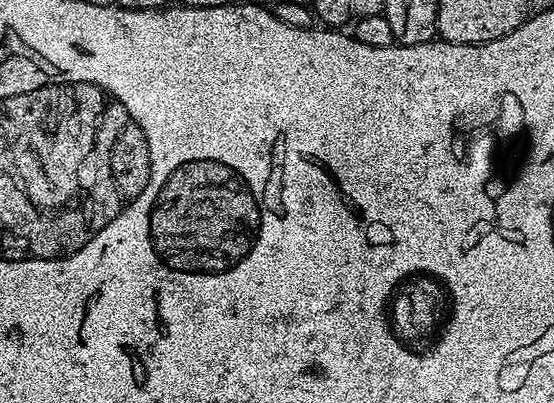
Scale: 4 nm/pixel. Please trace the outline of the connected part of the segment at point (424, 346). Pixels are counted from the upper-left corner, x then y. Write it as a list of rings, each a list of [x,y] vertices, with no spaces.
[[[417,268],[403,274],[393,283],[383,297],[384,321],[388,333],[397,336],[397,342],[411,351],[427,352],[454,331],[454,311],[457,306],[449,284],[439,274]]]

